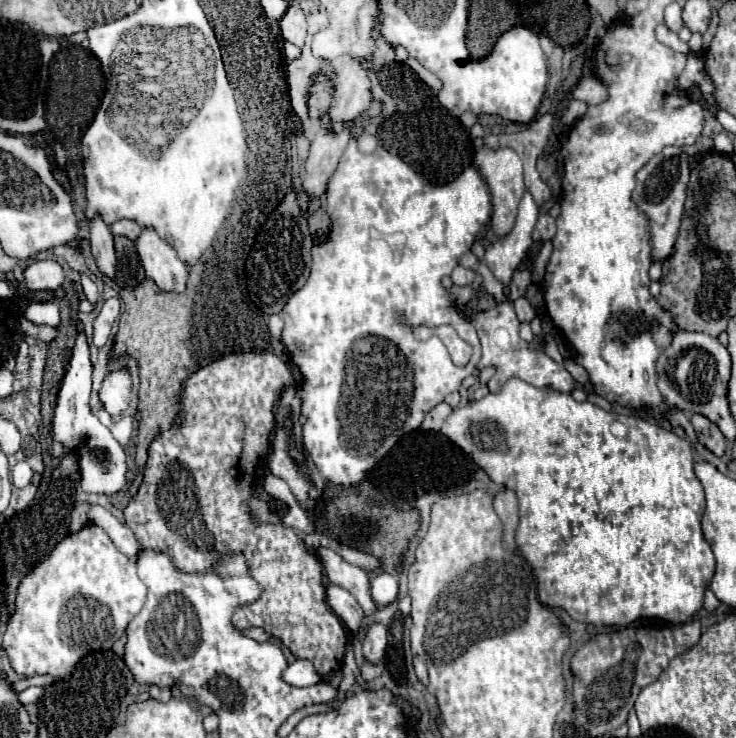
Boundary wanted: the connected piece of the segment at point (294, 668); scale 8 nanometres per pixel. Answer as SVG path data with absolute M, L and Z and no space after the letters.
M297 659L295 663L291 663L285 669L285 673L281 673L281 679L293 687L309 687L321 681L311 661L305 661L305 659Z

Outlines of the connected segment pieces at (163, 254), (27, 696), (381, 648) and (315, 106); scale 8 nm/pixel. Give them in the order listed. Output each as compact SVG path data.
M145 227L137 239L137 253L141 257L147 277L151 277L163 291L183 291L187 281L187 265L177 257L177 251L161 241L153 227Z
M29 687L29 689L25 689L25 691L19 693L19 701L21 701L23 705L29 705L29 703L39 701L45 693L47 693L47 691L45 691L43 687Z
M371 623L363 639L363 655L369 661L381 661L387 647L387 627L383 623Z
M319 77L317 83L311 87L311 97L309 97L309 115L311 117L323 117L329 103L331 103L331 81L327 77Z

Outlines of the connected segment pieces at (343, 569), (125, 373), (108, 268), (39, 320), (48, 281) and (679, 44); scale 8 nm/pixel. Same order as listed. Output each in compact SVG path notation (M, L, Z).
M317 547L315 549L317 557L321 559L323 567L325 567L325 575L331 583L341 585L343 589L347 589L349 593L355 595L355 599L359 601L359 605L363 607L364 613L371 615L375 611L375 603L369 595L369 577L367 571L363 567L351 565L347 563L337 551L329 549L329 547Z
M119 367L117 371L109 371L99 389L99 401L107 409L113 421L121 419L131 401L131 373L127 367Z
M99 215L89 221L89 241L91 241L91 253L97 261L99 271L113 277L115 275L113 233L111 233L109 225Z
M32 301L24 316L35 324L45 324L55 329L61 321L59 307L54 302Z
M35 261L25 269L25 287L31 291L57 289L63 283L63 267L57 261Z
M659 25L659 27L657 27L657 39L659 39L661 43L665 43L667 47L675 49L675 51L681 51L681 53L685 53L685 55L691 53L689 43L683 43L683 41L681 41L671 29L667 29L665 25Z

